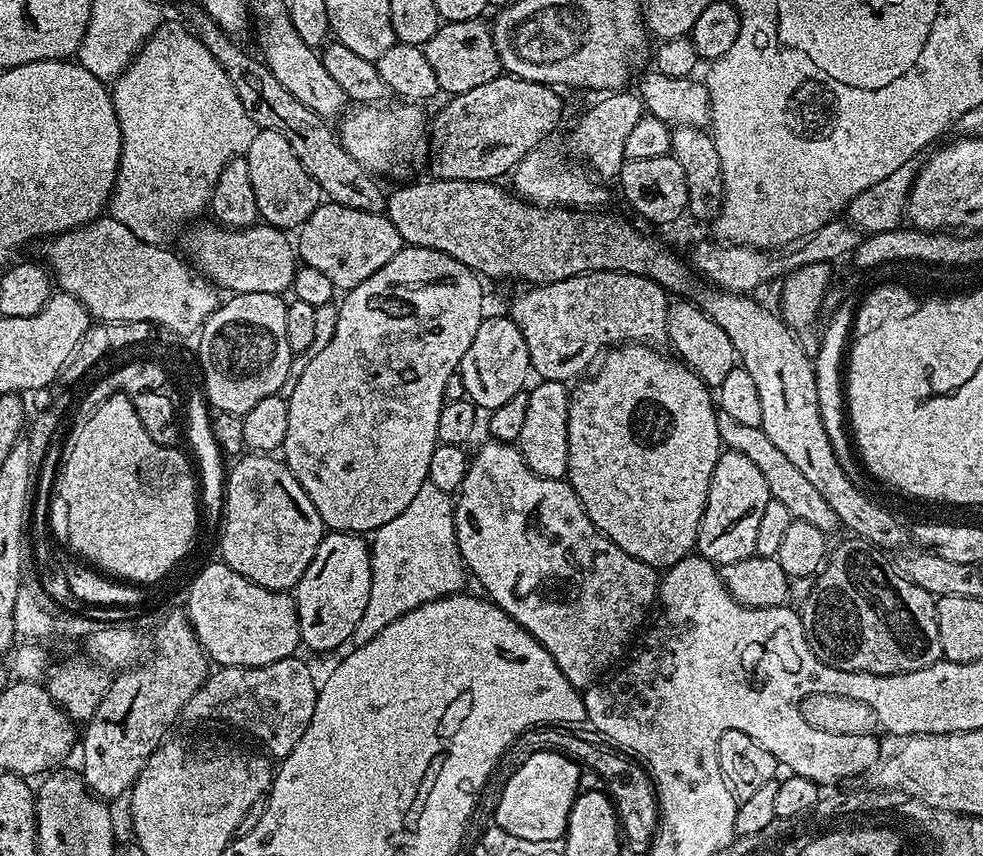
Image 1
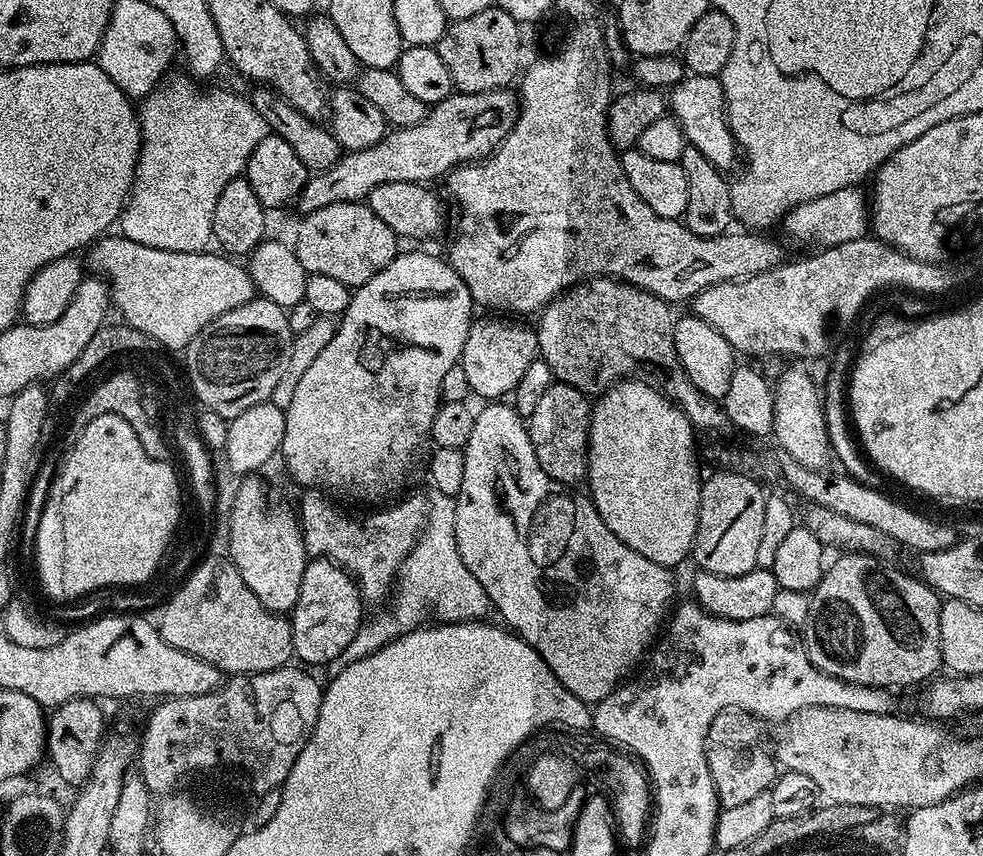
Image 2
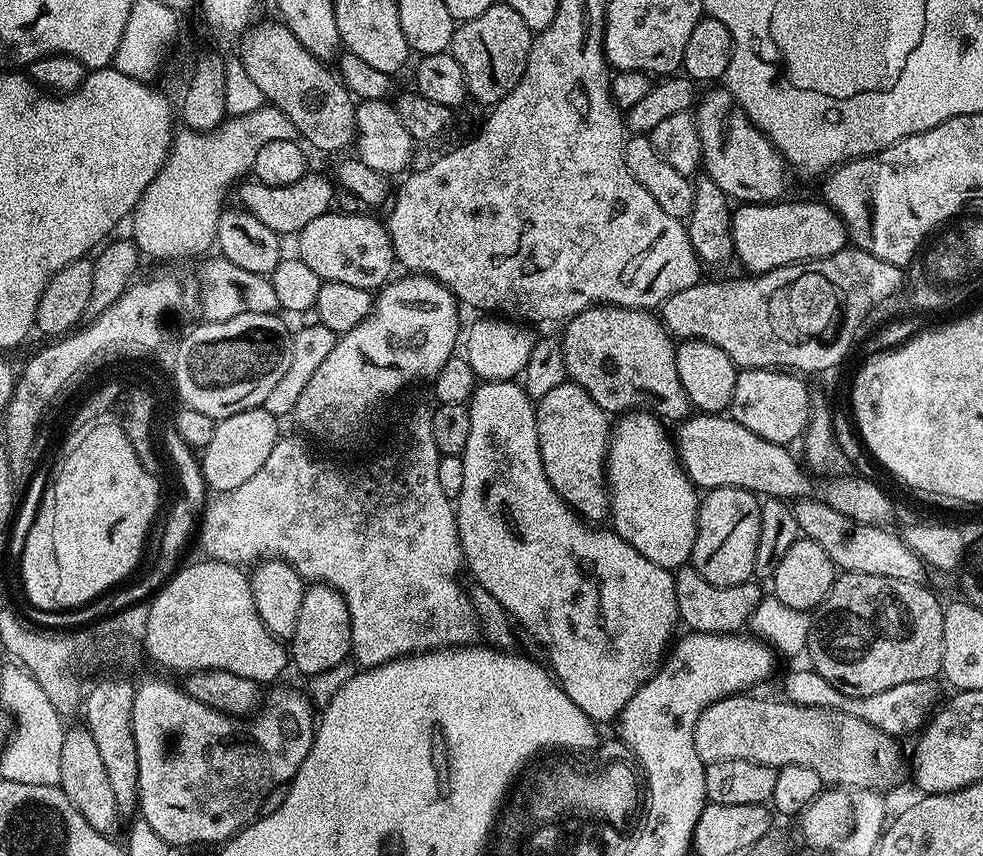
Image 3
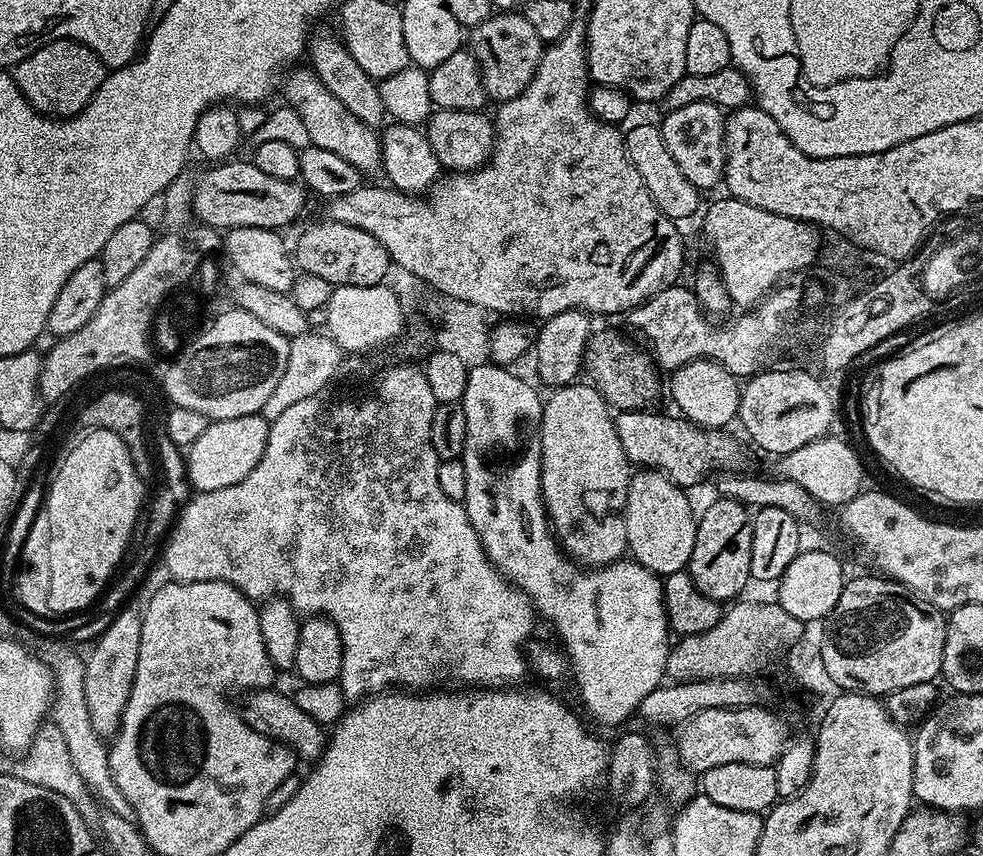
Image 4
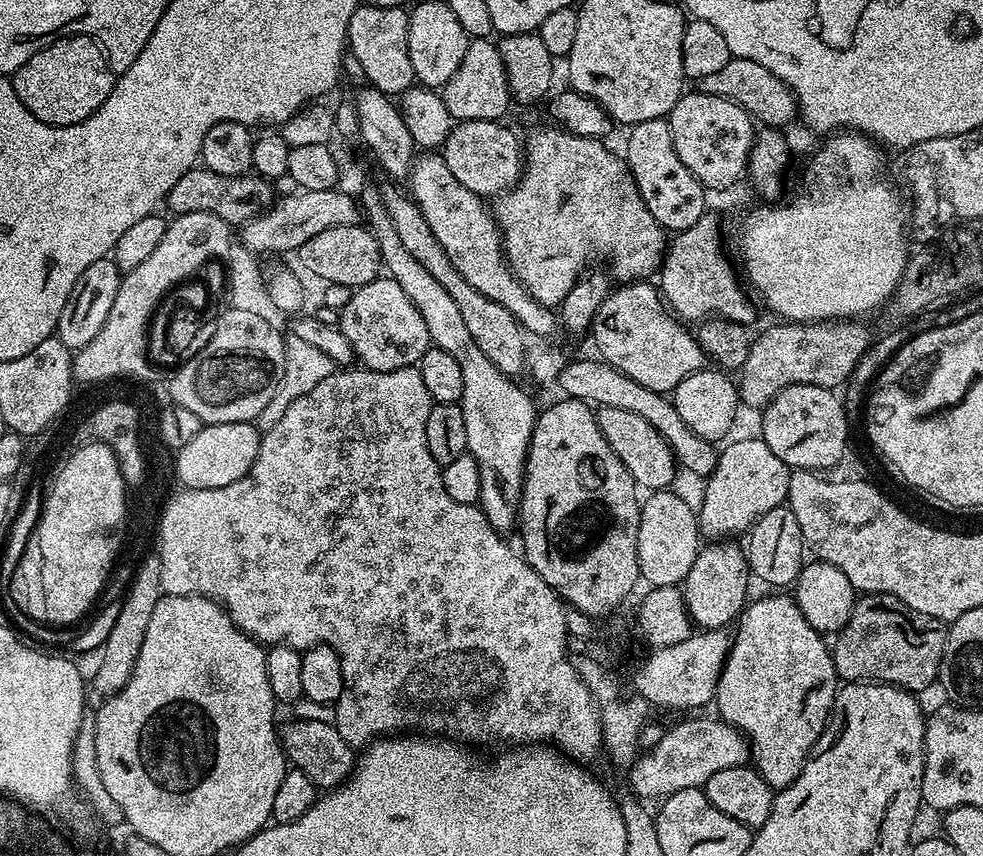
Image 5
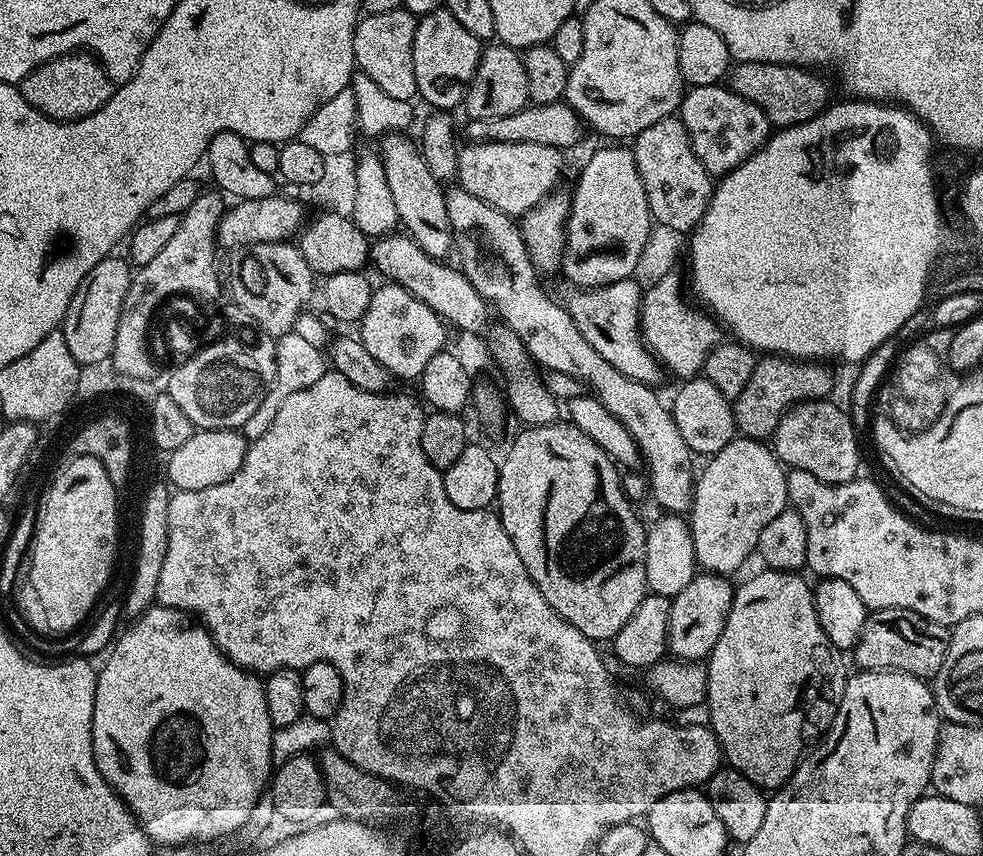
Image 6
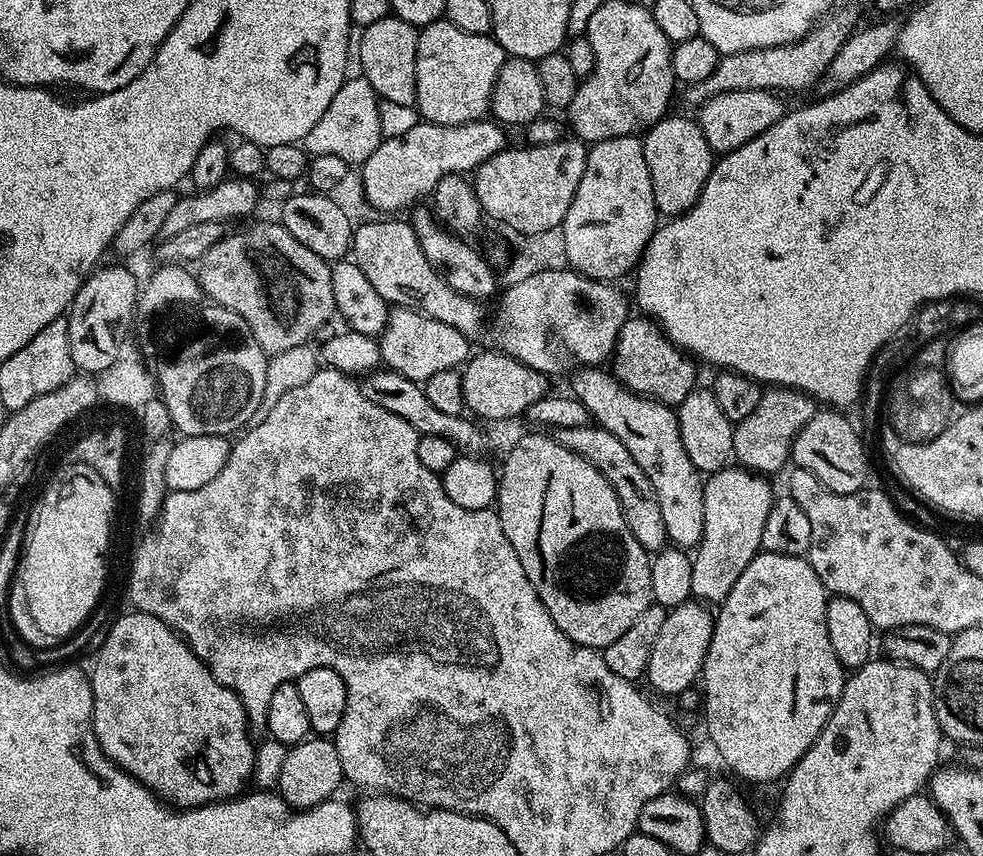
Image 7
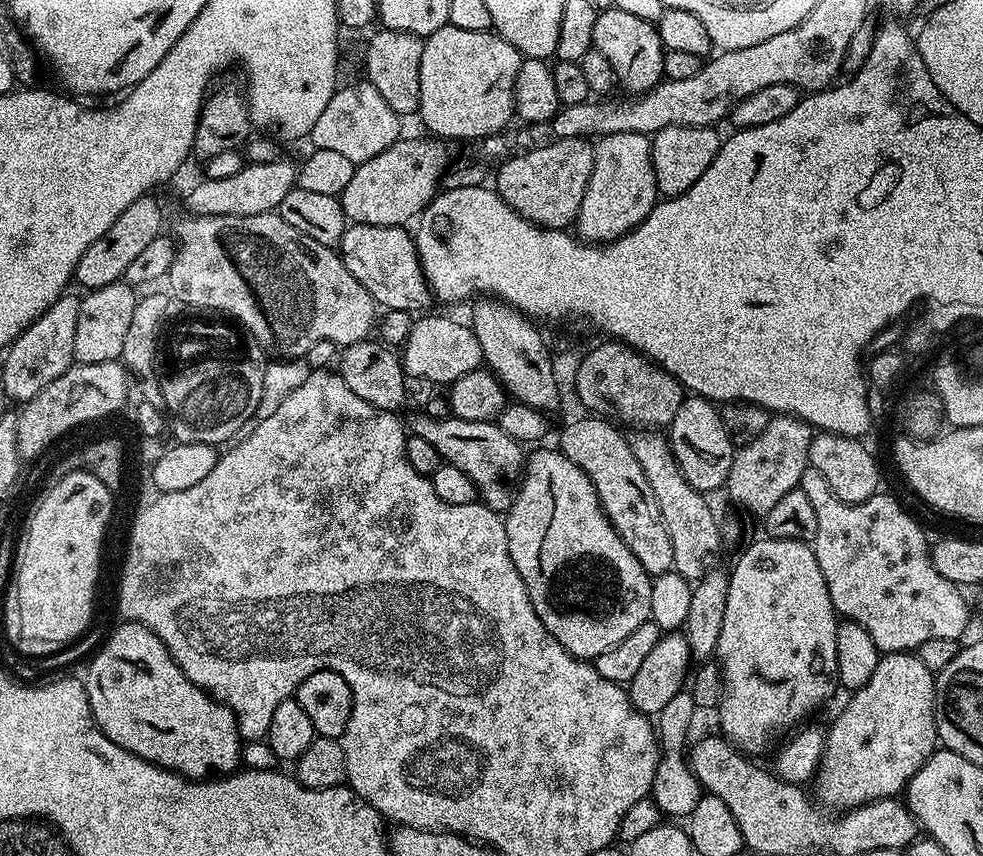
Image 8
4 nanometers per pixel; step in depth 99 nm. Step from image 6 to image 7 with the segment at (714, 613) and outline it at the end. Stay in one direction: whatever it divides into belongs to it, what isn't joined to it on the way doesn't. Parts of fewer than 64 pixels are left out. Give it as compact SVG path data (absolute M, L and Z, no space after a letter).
M689 598L685 604L665 611L664 621L658 629L658 638L650 650L646 681L656 692L675 698L682 690L693 687L704 670L704 659L710 646L714 612L707 603Z

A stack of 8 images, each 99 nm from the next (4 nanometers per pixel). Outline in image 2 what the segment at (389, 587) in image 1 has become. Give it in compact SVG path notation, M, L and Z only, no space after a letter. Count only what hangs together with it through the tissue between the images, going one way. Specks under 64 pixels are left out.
M431 489L429 493L426 498L429 510L424 529L396 572L396 582L388 602L390 606L388 614L380 614L372 622L367 621L360 626L358 632L354 634L353 641L342 650L338 658L332 659L325 665L324 670L328 672L329 677L337 676L346 667L377 652L383 645L396 640L398 636L404 636L413 629L421 627L425 623L424 618L428 610L432 607L441 623L481 621L487 617L485 616L487 612L491 611L489 595L478 582L478 578L467 569L458 552L455 497L442 494L436 489Z

